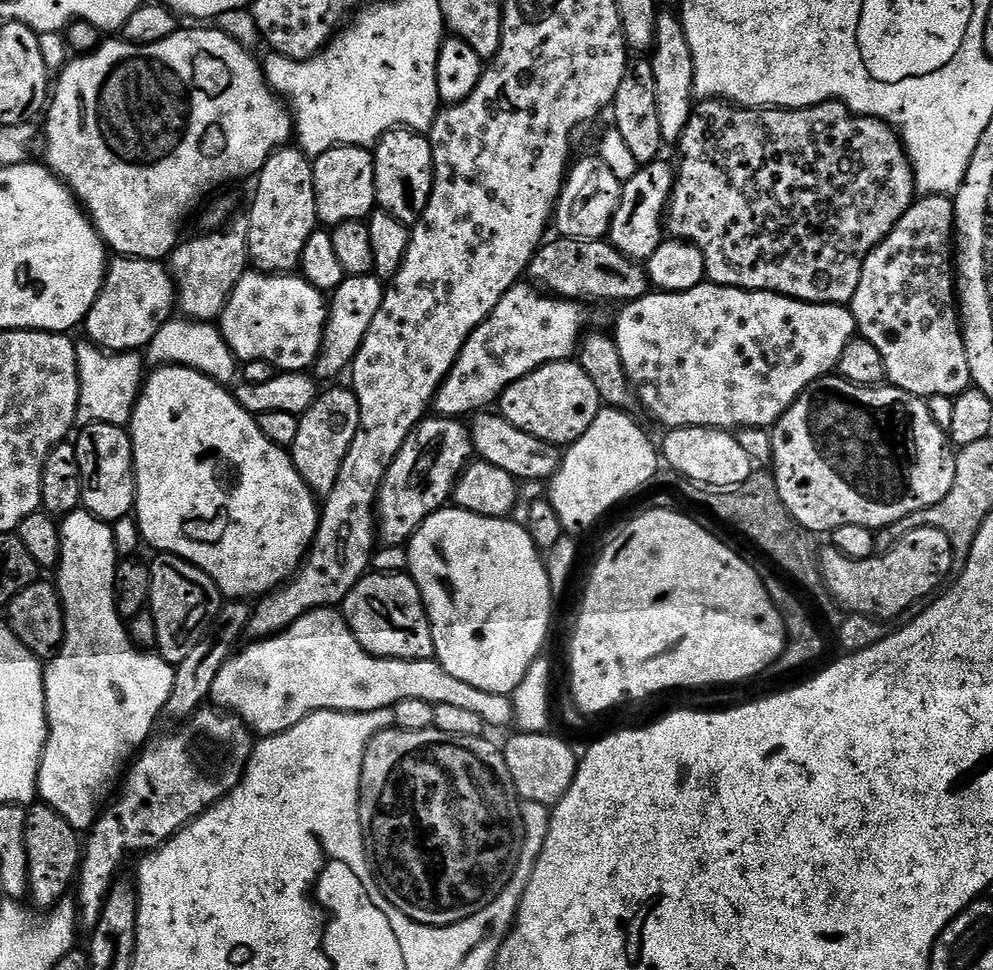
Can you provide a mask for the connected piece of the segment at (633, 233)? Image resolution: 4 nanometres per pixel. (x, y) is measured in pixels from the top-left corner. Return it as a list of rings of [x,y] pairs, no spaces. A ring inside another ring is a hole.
[[[664,158],[653,160],[636,171],[634,178],[623,181],[618,208],[607,234],[607,239],[622,255],[637,262],[647,262],[650,254],[658,250],[662,242],[662,217],[668,207],[668,199],[672,197],[673,187],[674,168]]]

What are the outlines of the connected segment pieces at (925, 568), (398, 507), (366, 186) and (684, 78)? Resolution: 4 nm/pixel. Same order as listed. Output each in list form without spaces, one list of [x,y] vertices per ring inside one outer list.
[[[937,528],[910,530],[888,552],[881,552],[869,560],[846,558],[831,546],[819,549],[820,574],[828,592],[836,603],[849,613],[858,616],[874,616],[891,621],[892,616],[900,616],[911,604],[928,596],[954,569],[950,538]]]
[[[456,418],[421,420],[406,438],[402,450],[398,450],[394,462],[388,467],[384,480],[380,484],[380,494],[376,497],[379,539],[389,548],[407,545],[424,520],[433,516],[452,500],[452,491],[456,489],[456,479],[468,467],[473,456],[472,433],[467,423]]]
[[[338,144],[315,157],[314,194],[316,195],[316,219],[321,225],[335,226],[342,222],[367,221],[377,207],[375,155],[368,148]]]
[[[661,11],[656,16],[656,37],[650,49],[650,63],[654,74],[654,94],[658,98],[658,126],[662,129],[665,145],[675,145],[692,116],[694,64],[684,28],[673,13],[671,16],[670,13]]]

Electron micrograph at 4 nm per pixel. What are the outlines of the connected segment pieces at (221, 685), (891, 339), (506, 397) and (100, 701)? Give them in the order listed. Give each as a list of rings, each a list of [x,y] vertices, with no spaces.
[[[319,608],[294,622],[279,636],[269,636],[267,640],[249,643],[249,648],[241,647],[231,655],[214,680],[211,703],[221,710],[227,710],[244,722],[257,737],[277,736],[279,732],[290,730],[302,718],[315,712],[373,712],[383,708],[393,708],[406,698],[422,698],[422,702],[430,702],[433,706],[459,706],[473,714],[478,714],[489,729],[504,728],[513,723],[512,697],[502,694],[490,694],[486,690],[478,690],[478,686],[470,686],[454,678],[454,674],[446,671],[439,660],[383,660],[380,656],[372,656],[354,638],[343,615],[332,608]]]
[[[924,196],[917,199],[902,214],[902,218],[890,230],[890,234],[878,245],[866,258],[862,266],[862,278],[858,278],[858,290],[854,290],[854,298],[850,305],[852,316],[856,319],[856,327],[859,335],[865,338],[877,348],[878,354],[882,354],[882,362],[886,362],[887,383],[894,388],[901,388],[910,394],[921,398],[929,396],[951,396],[953,398],[965,392],[972,384],[972,371],[968,355],[964,349],[964,334],[962,331],[962,316],[958,311],[958,284],[954,279],[954,229],[956,226],[956,210],[953,201],[946,196]]]
[[[559,360],[526,374],[526,378],[518,378],[498,401],[499,415],[504,416],[506,422],[557,446],[567,446],[582,438],[594,418],[598,418],[601,407],[598,386],[594,386],[586,370],[572,360]]]
[[[83,510],[71,512],[59,525],[60,562],[54,569],[54,583],[64,607],[64,641],[44,668],[48,741],[40,759],[36,791],[39,799],[62,814],[72,828],[88,830],[95,825],[92,823],[100,812],[100,803],[117,791],[122,780],[120,767],[149,743],[156,719],[164,716],[176,669],[155,651],[141,650],[133,644],[125,621],[118,614],[114,586],[118,551],[113,525]]]

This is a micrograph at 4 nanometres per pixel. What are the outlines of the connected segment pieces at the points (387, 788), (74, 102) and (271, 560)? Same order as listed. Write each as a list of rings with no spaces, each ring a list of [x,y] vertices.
[[[393,726],[374,734],[364,751],[360,779],[360,821],[364,831],[364,851],[368,853],[372,871],[384,897],[395,908],[402,910],[402,914],[406,914],[419,924],[433,924],[436,928],[441,928],[447,924],[462,922],[478,914],[486,906],[490,906],[490,902],[494,902],[494,898],[502,894],[506,882],[510,882],[514,874],[514,866],[520,857],[520,840],[518,839],[518,833],[521,831],[520,805],[516,787],[510,778],[510,770],[506,770],[506,758],[503,751],[497,745],[495,748],[484,736],[458,738],[454,734],[442,734],[434,727],[407,732]]]
[[[192,26],[196,28],[188,28],[185,30],[176,31],[173,36],[166,38],[162,42],[154,42],[153,44],[129,44],[127,40],[123,38],[108,38],[105,42],[97,43],[96,47],[91,52],[86,52],[77,55],[75,58],[69,59],[67,63],[58,72],[58,75],[54,80],[54,87],[50,92],[50,99],[46,105],[46,117],[48,121],[45,122],[44,128],[42,124],[42,140],[44,136],[44,157],[42,157],[43,163],[46,165],[49,172],[52,175],[63,180],[68,186],[69,192],[76,197],[81,208],[84,209],[87,217],[92,222],[92,227],[95,228],[97,234],[99,234],[101,240],[109,249],[113,248],[113,253],[121,256],[134,256],[138,260],[159,260],[163,261],[165,258],[171,257],[173,248],[177,247],[178,241],[181,239],[180,227],[184,224],[184,219],[188,216],[188,211],[203,198],[207,192],[215,190],[219,184],[228,184],[231,180],[240,180],[243,176],[249,176],[249,178],[255,177],[260,171],[260,167],[270,158],[272,152],[277,152],[278,149],[285,147],[293,139],[294,136],[294,120],[290,115],[287,107],[282,103],[279,96],[268,87],[266,79],[265,69],[262,64],[259,64],[254,57],[251,56],[249,49],[238,43],[232,36],[227,36],[225,32],[220,31],[219,27],[212,26],[212,28],[204,28],[208,26]]]
[[[179,366],[157,367],[155,370],[147,373],[146,379],[140,389],[140,396],[137,397],[136,405],[132,410],[132,418],[126,425],[126,431],[132,438],[132,457],[134,458],[134,466],[136,467],[136,506],[134,509],[134,519],[139,528],[141,541],[143,541],[145,545],[148,543],[150,547],[156,548],[152,550],[155,550],[157,553],[177,556],[186,562],[190,562],[198,570],[205,572],[205,574],[216,583],[216,587],[220,589],[221,593],[228,598],[248,598],[244,596],[256,596],[255,598],[263,597],[265,594],[279,588],[280,585],[285,583],[285,581],[295,573],[296,569],[300,567],[312,543],[312,539],[316,536],[316,527],[320,524],[321,505],[318,503],[317,497],[314,495],[312,489],[308,487],[308,483],[302,478],[302,474],[298,474],[291,455],[289,455],[285,449],[274,446],[274,442],[270,442],[270,438],[266,438],[262,434],[262,430],[258,430],[256,416],[246,411],[245,408],[237,402],[235,395],[233,395],[225,385],[219,384],[216,380],[212,380],[206,374],[202,374],[193,368],[181,368]]]

